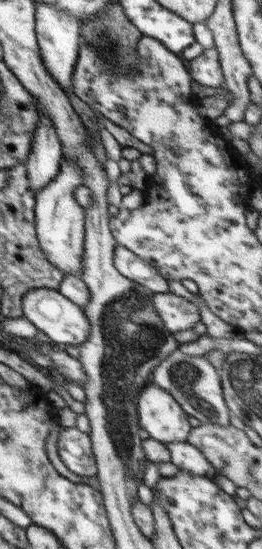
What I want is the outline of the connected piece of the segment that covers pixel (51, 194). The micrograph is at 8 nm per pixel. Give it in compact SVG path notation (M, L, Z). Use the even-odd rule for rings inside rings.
M63 157L57 177L35 194L35 231L45 257L61 270L64 275L73 274L81 281L83 274L82 257L85 243L85 209L73 195L77 186L83 185L80 167L68 157Z

